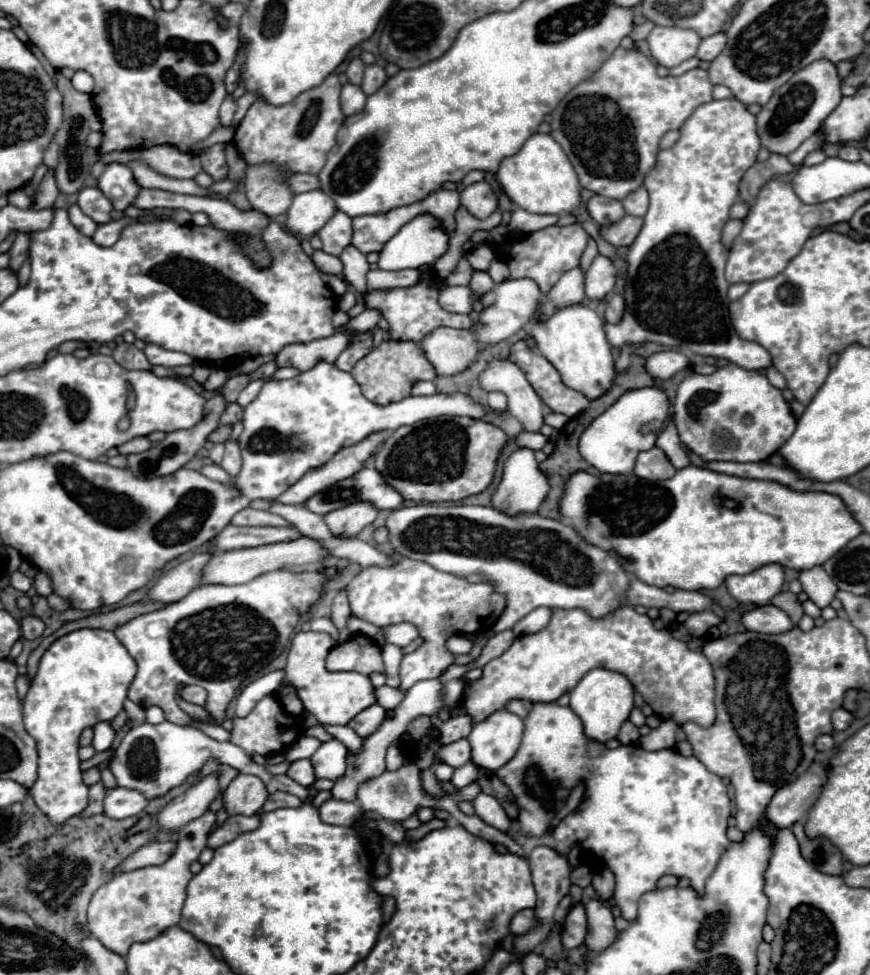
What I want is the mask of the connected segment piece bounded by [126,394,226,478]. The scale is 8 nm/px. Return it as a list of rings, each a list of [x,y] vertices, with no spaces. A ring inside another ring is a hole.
[[[214,396],[206,402],[206,412],[204,412],[204,418],[200,420],[200,424],[196,424],[194,428],[190,430],[176,430],[172,434],[168,434],[162,442],[158,442],[154,448],[146,450],[146,452],[140,452],[140,454],[128,454],[128,468],[130,472],[136,476],[136,478],[154,478],[154,476],[166,476],[166,474],[172,474],[176,470],[180,470],[192,456],[198,454],[198,450],[204,446],[208,434],[212,430],[218,428],[218,422],[220,422],[220,414],[224,412],[226,408],[226,400],[222,400],[222,396]]]

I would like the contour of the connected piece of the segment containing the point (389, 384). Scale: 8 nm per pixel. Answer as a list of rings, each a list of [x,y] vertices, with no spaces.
[[[384,340],[378,348],[374,348],[370,354],[366,354],[362,360],[356,362],[356,366],[350,372],[354,380],[360,384],[364,396],[368,400],[374,400],[376,404],[390,404],[396,400],[402,400],[402,396],[410,394],[410,388],[418,380],[436,380],[434,366],[422,356],[422,348],[414,342],[392,342]]]

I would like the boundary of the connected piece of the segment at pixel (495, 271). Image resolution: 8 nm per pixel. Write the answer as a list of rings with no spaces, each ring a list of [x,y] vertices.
[[[494,258],[494,260],[492,260],[492,264],[490,264],[490,268],[488,268],[488,274],[490,274],[490,278],[492,278],[496,284],[510,278],[508,266],[506,266],[506,262],[504,262],[502,258]]]

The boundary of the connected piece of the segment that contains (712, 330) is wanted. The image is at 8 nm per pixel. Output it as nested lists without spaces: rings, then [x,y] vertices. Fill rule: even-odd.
[[[728,98],[728,100],[712,100],[708,104],[702,104],[694,110],[694,114],[686,120],[686,124],[680,128],[680,138],[678,142],[668,148],[668,156],[664,154],[664,150],[658,152],[656,156],[656,164],[654,168],[648,172],[648,176],[644,178],[644,188],[648,190],[648,196],[650,196],[650,206],[648,206],[648,212],[644,216],[644,224],[642,224],[642,230],[640,234],[636,236],[636,240],[632,242],[632,246],[628,248],[628,254],[626,254],[626,262],[628,262],[628,274],[626,274],[626,288],[624,288],[624,300],[626,300],[626,308],[624,308],[624,314],[620,318],[620,322],[616,324],[610,324],[606,322],[604,328],[606,328],[606,338],[608,342],[614,346],[614,348],[622,348],[624,344],[632,344],[632,346],[642,346],[646,342],[654,342],[654,344],[660,344],[660,346],[668,346],[668,348],[680,348],[682,352],[686,354],[694,354],[694,356],[712,356],[712,358],[718,358],[718,360],[728,360],[744,370],[762,370],[762,368],[768,368],[772,364],[772,358],[770,354],[766,352],[766,348],[762,348],[760,344],[754,344],[754,342],[748,342],[748,340],[742,340],[734,328],[732,328],[732,322],[730,322],[730,316],[728,316],[728,298],[726,298],[726,290],[728,290],[728,282],[724,278],[724,266],[726,266],[726,248],[722,244],[722,228],[724,224],[730,220],[730,208],[732,204],[736,202],[738,198],[738,182],[740,178],[744,176],[746,168],[750,168],[750,164],[756,162],[756,154],[760,150],[760,140],[758,140],[758,134],[756,134],[756,116],[752,116],[746,106],[742,102],[738,102],[736,98]]]

